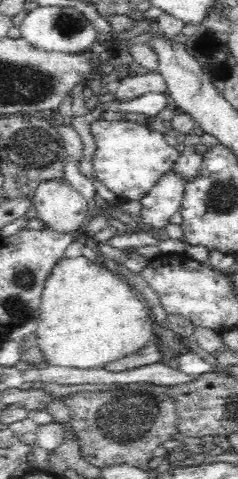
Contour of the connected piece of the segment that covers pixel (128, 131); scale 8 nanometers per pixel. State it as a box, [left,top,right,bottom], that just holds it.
[89,120,180,200]

